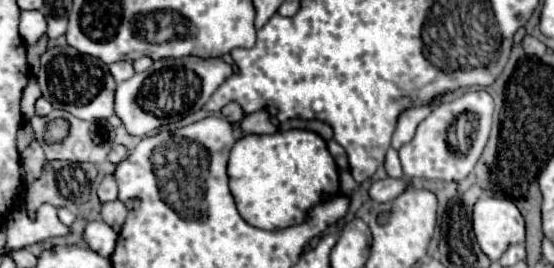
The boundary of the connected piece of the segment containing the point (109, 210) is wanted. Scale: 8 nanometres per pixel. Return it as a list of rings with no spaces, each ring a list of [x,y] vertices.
[[[114,200],[114,202],[106,202],[102,206],[102,220],[114,230],[114,232],[120,232],[124,220],[126,220],[126,214],[128,214],[128,208],[120,202],[120,200]]]

